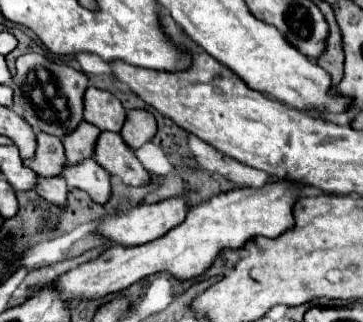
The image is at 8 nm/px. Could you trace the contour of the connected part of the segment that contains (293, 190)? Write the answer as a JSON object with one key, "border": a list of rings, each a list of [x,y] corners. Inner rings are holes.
{"border":[[[273,181],[265,183],[265,187],[259,189],[231,189],[195,207],[189,207],[185,221],[163,237],[139,247],[111,245],[103,249],[97,259],[63,273],[47,287],[55,289],[59,297],[69,303],[75,299],[93,301],[111,293],[119,293],[139,279],[161,271],[171,273],[177,281],[197,279],[215,263],[223,249],[243,249],[245,243],[255,237],[273,239],[289,231],[289,227],[293,227],[293,203],[297,201],[303,187],[305,185],[293,181]]]}

